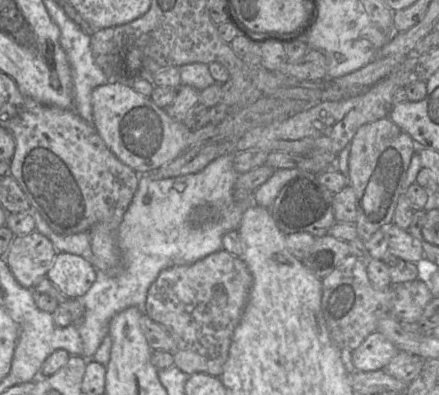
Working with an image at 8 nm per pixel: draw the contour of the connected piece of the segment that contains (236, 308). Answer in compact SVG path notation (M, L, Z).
M221 249L193 264L176 265L162 270L148 290L143 313L161 325L173 338L175 366L187 375L205 373L220 377L228 358L234 330L243 315L252 285L253 275L242 257Z

